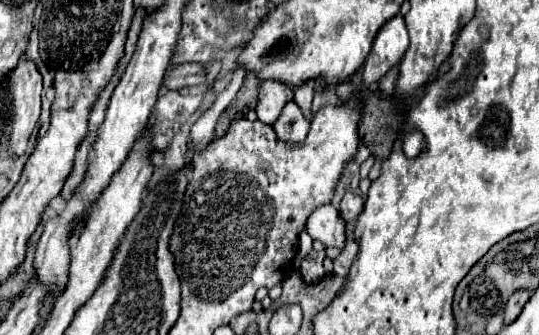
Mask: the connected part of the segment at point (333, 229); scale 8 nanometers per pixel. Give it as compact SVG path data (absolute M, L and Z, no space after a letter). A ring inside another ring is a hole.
M331 204L319 206L307 218L307 234L319 240L323 246L343 248L345 244L345 222Z

